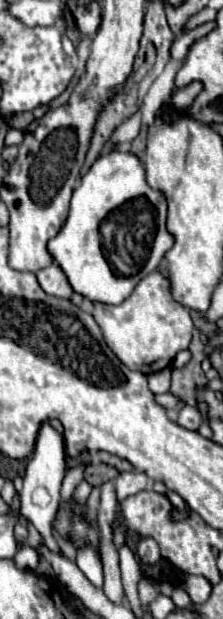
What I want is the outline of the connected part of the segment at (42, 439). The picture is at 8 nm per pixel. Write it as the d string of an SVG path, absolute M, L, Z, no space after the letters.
M45 422L41 426L39 438L37 438L37 446L35 446L35 454L27 464L27 472L23 478L23 492L21 492L21 514L33 522L33 526L41 532L47 548L55 554L59 554L59 546L51 536L51 524L57 516L57 508L59 508L59 488L63 482L63 474L65 474L65 448L63 448L63 436L49 424Z

